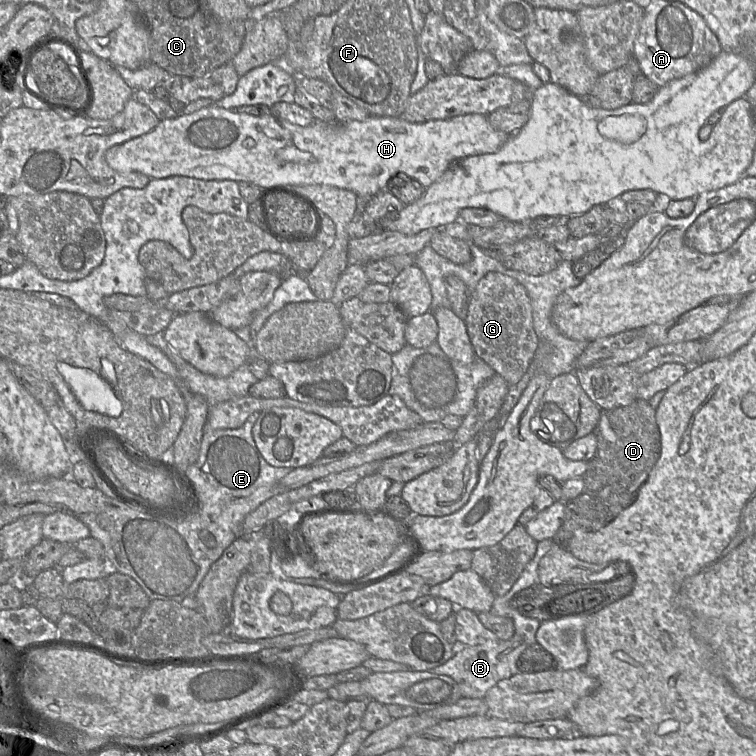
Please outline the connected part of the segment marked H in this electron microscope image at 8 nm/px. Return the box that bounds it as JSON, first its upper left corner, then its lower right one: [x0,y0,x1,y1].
[105,104,511,202]

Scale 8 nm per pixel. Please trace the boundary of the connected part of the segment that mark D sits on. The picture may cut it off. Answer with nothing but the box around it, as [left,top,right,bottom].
[552,399,661,546]

